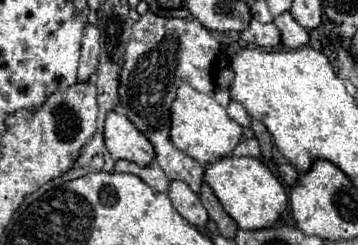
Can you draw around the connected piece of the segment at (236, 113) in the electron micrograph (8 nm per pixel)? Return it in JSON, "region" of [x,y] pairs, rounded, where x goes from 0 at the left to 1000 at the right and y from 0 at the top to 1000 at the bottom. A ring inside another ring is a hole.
{"region":[[[642,416],[637,424],[637,473],[648,482],[648,490],[659,490],[670,514],[682,514],[682,522],[698,522],[698,473],[693,473],[693,457],[687,457],[687,441],[670,424],[670,416]]]}

